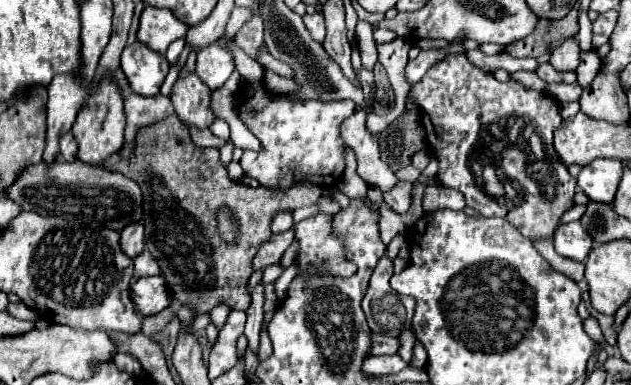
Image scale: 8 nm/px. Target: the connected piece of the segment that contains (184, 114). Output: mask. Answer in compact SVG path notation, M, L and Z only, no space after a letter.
M187 73L175 81L171 103L185 125L197 125L203 129L213 123L215 117L209 113L209 93L211 89L197 77L197 73Z

